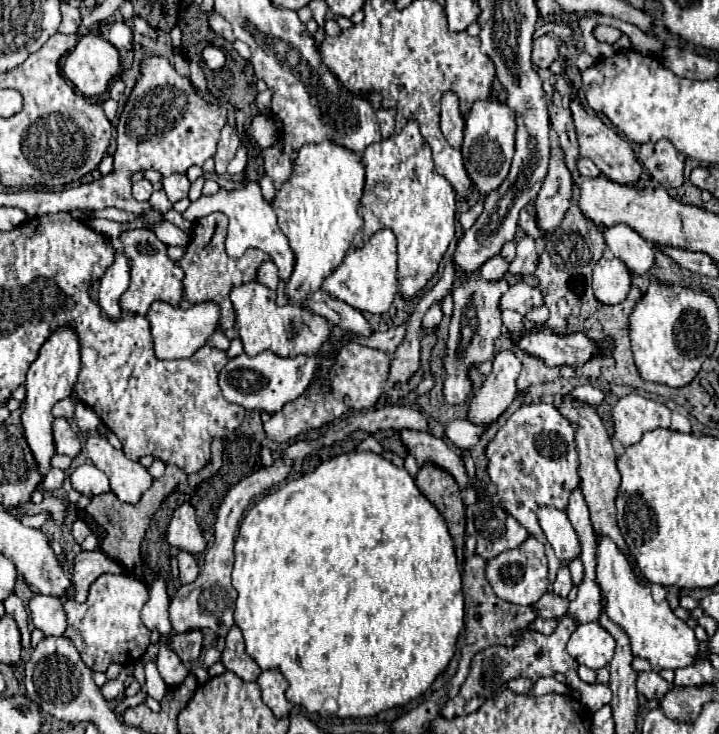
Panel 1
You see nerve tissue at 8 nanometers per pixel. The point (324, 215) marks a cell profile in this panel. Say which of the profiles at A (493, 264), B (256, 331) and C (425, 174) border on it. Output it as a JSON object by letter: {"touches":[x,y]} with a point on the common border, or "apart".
{"A":"apart","B":{"touches":[297,301]},"C":{"touches":[362,193]}}

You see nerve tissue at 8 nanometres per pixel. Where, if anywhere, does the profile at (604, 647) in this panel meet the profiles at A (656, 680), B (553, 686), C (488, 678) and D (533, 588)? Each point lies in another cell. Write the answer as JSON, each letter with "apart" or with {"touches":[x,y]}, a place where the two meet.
{"A":"apart","B":"apart","C":{"touches":[568,651]},"D":"apart"}

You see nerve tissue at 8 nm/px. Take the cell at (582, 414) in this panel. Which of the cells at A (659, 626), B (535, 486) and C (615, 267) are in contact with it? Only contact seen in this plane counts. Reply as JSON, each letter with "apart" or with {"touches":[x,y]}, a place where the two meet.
{"A":{"touches":[626,559]},"B":{"touches":[573,439]},"C":"apart"}

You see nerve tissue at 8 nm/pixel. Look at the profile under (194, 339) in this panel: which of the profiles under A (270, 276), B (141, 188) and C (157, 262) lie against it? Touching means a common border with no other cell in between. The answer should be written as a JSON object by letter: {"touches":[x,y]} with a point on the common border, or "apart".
{"A":"apart","B":"apart","C":{"touches":[161,300]}}

